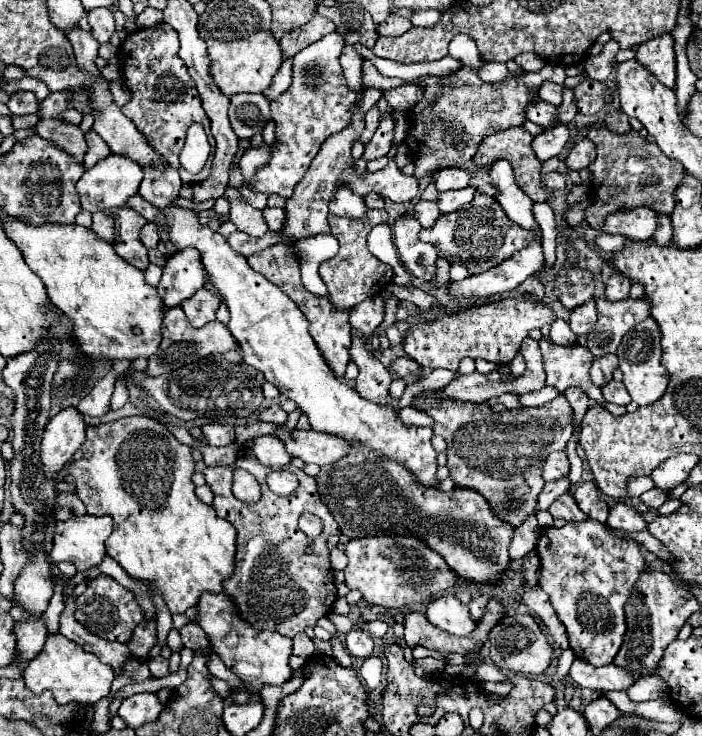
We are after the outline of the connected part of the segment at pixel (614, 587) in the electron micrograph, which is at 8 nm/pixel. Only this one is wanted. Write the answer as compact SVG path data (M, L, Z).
M580 521L580 523L568 523L562 529L542 529L540 539L536 543L540 563L542 563L542 589L550 595L550 603L556 609L558 619L564 623L570 647L578 659L584 659L596 667L610 665L624 641L626 633L626 617L624 617L624 605L632 593L634 583L638 581L642 569L646 567L646 561L642 557L640 545L628 539L614 537L610 529L604 523L598 521Z

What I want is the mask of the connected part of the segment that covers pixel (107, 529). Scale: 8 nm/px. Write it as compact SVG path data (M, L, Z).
M72 517L68 521L58 521L54 529L54 547L50 551L50 559L70 561L80 571L88 571L96 567L104 555L104 541L112 533L112 517Z

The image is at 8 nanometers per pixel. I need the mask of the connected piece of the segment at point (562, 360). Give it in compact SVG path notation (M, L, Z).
M540 339L538 341L546 371L546 385L556 387L558 391L566 391L568 387L580 387L588 397L600 405L606 407L606 399L602 397L600 389L592 385L590 381L590 365L592 357L590 351L582 345L554 345L550 341Z

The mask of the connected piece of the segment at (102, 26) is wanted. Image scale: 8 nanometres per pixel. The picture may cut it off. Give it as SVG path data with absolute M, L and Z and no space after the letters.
M100 7L94 11L88 11L88 19L90 19L92 35L96 37L98 43L106 43L114 35L114 17L110 9Z

